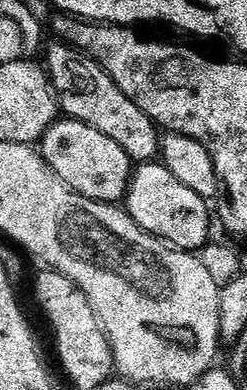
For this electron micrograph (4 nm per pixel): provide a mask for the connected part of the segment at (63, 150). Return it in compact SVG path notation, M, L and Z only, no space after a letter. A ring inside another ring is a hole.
M61 118L53 123L38 144L38 150L49 167L74 193L99 203L119 204L127 196L128 183L132 180L134 164L132 158L106 133L90 129L77 119Z

